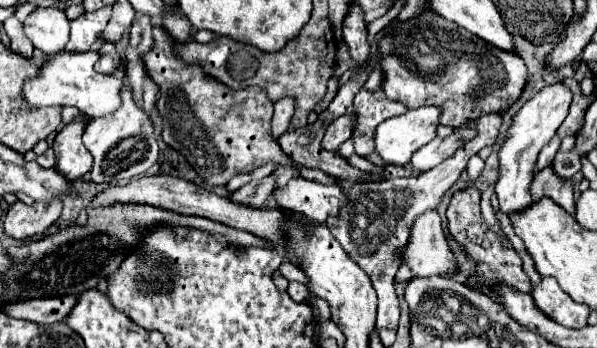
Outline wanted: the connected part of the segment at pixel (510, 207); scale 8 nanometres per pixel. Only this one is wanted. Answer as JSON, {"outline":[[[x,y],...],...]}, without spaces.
{"outline":[[[551,84],[545,86],[541,92],[537,92],[531,100],[523,104],[519,114],[513,120],[513,126],[509,130],[509,136],[499,150],[499,164],[501,164],[501,174],[497,182],[497,200],[499,200],[499,210],[505,214],[517,214],[523,212],[531,206],[531,194],[529,194],[529,184],[531,184],[531,170],[535,166],[537,154],[541,148],[555,136],[557,128],[563,124],[569,112],[571,104],[571,90],[563,84]]]}

